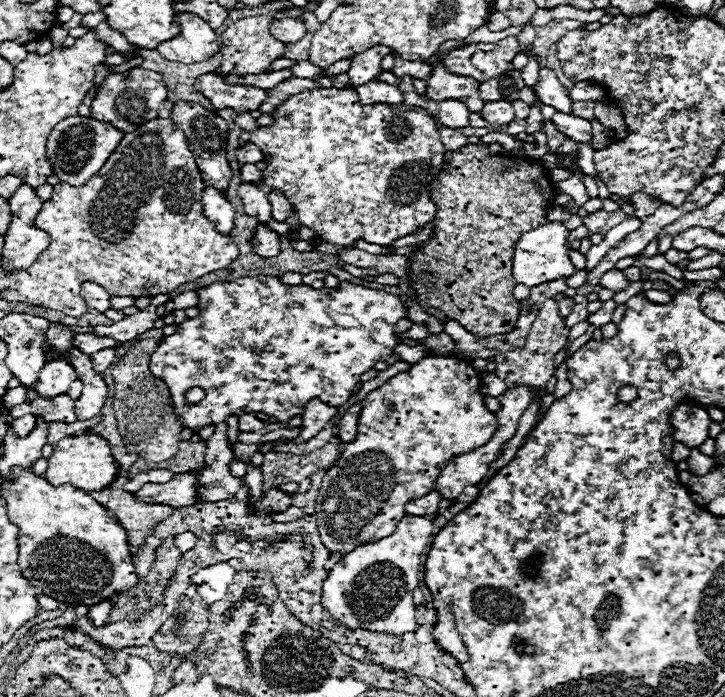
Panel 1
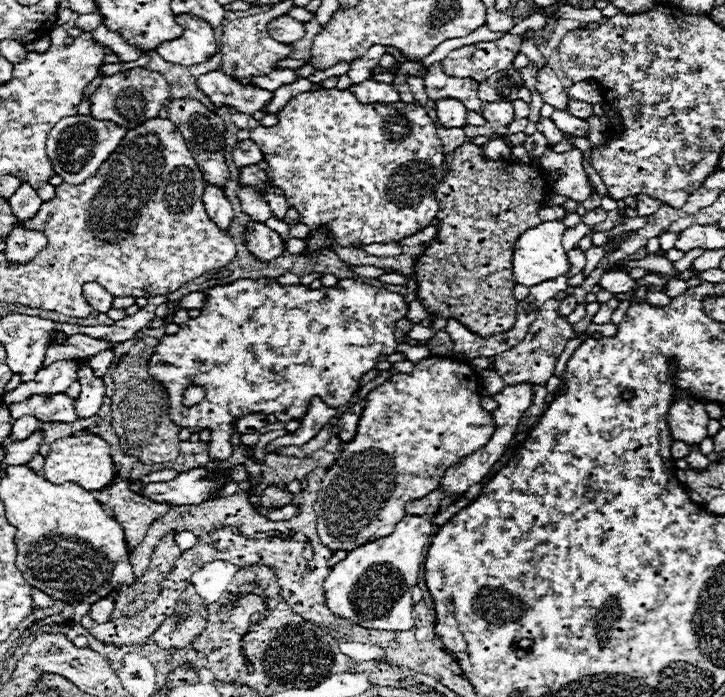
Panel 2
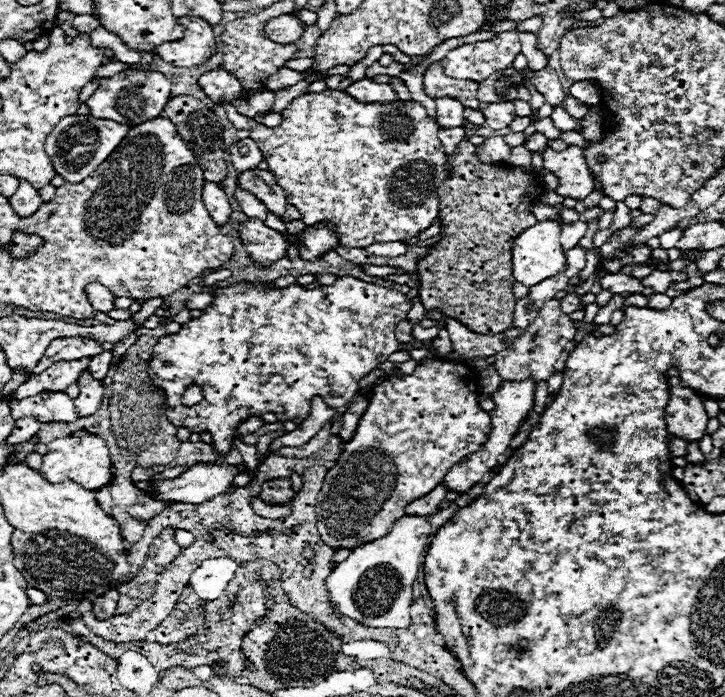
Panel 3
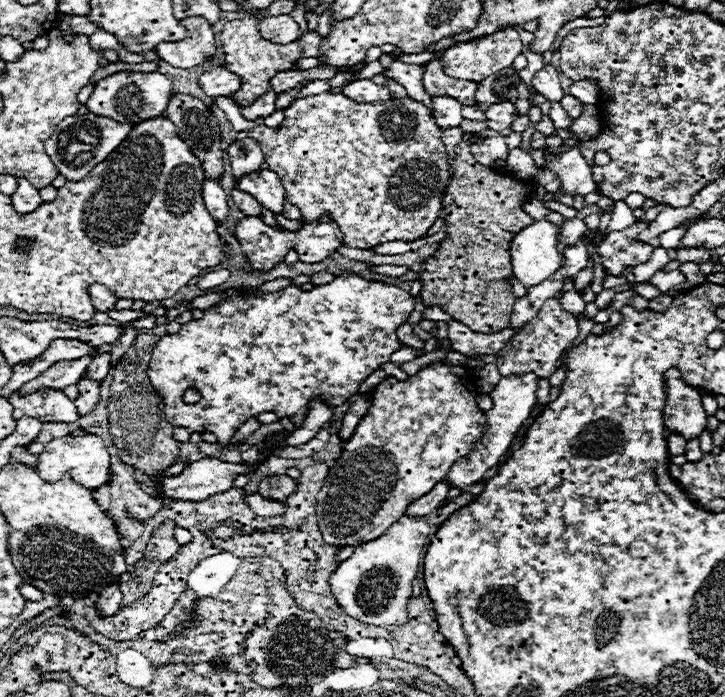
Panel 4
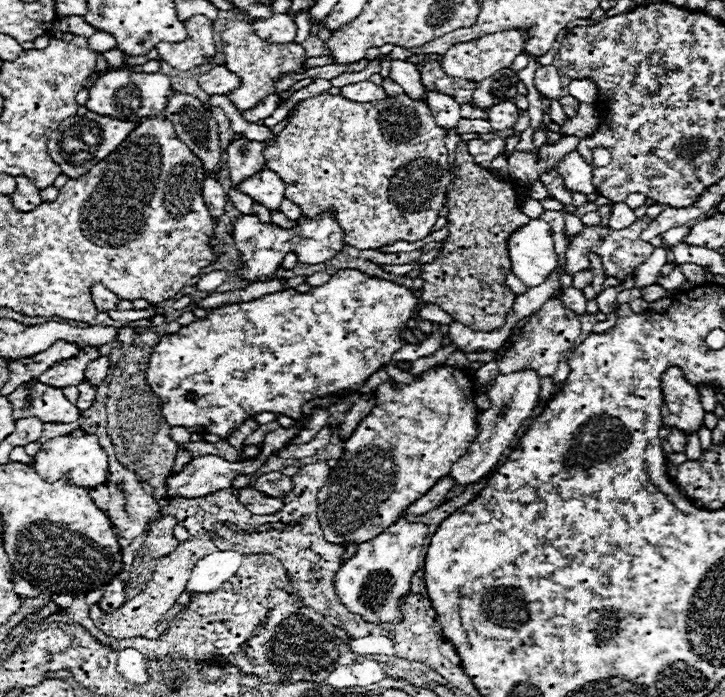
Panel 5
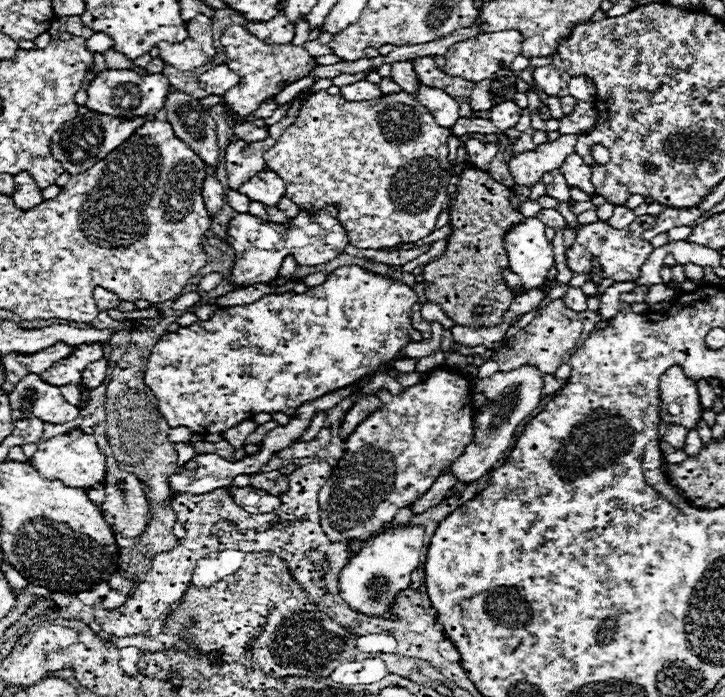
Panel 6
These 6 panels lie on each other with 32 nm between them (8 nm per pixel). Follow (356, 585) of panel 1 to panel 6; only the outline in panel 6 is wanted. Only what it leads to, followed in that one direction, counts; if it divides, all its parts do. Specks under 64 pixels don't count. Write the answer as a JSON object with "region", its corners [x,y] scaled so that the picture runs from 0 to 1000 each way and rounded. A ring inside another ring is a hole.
{"region":[[[549,755],[516,775],[508,775],[497,792],[480,806],[469,826],[469,852],[491,875],[502,881],[535,881],[538,864],[549,846],[566,841],[566,824],[579,812],[579,792],[585,783],[585,760],[579,755]]]}

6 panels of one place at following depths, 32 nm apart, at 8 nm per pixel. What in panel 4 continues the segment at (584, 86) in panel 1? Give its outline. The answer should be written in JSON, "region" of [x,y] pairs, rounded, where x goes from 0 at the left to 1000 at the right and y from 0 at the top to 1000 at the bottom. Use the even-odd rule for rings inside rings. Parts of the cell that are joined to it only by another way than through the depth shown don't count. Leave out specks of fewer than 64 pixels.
{"region":[[[797,115],[786,121],[786,138],[797,141],[803,149],[822,149],[825,146],[825,123],[814,115]]]}

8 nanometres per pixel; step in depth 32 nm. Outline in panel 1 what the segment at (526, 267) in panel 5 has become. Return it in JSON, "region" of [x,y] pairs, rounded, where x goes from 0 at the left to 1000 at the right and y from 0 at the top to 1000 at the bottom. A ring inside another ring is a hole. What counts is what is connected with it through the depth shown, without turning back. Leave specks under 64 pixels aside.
{"region":[[[756,319],[756,321],[737,327],[737,330],[723,333],[709,356],[706,396],[709,396],[712,407],[723,407],[723,410],[734,413],[734,410],[742,410],[748,405],[759,405],[759,402],[767,402],[775,396],[781,396],[781,399],[789,396],[792,382],[789,382],[786,367],[783,367],[786,359],[778,353],[781,336],[783,336],[783,330],[778,327],[775,319]]]}

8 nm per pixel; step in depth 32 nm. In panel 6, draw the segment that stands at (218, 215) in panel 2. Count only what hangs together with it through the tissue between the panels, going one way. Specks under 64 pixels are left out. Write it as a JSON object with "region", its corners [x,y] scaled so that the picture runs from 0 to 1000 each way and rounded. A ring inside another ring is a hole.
{"region":[[[287,250],[281,258],[279,284],[281,284],[281,293],[290,307],[303,304],[303,298],[309,293],[309,267],[303,264],[303,258],[295,250]]]}

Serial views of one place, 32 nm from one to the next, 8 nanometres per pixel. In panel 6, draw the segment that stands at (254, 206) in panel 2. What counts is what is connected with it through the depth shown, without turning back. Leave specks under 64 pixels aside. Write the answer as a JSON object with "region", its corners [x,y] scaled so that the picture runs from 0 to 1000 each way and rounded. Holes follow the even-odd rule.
{"region":[[[314,273],[314,275],[312,275],[312,290],[317,293],[317,298],[320,298],[323,304],[337,307],[337,304],[342,304],[346,287],[328,274]]]}

